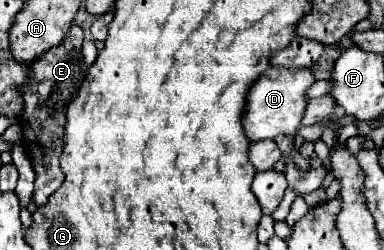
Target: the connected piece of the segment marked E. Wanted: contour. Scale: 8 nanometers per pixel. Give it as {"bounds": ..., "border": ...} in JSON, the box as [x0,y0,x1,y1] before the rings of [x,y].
{"bounds":[19,43,87,207],"border":[[[61,43],[49,51],[45,51],[27,75],[23,85],[23,109],[19,113],[21,127],[21,145],[31,161],[35,171],[35,205],[43,207],[49,195],[63,183],[63,171],[51,169],[55,165],[55,155],[63,151],[63,129],[65,129],[65,113],[69,105],[69,95],[77,95],[81,83],[85,81],[87,67],[79,49],[73,49],[69,43]]]}

